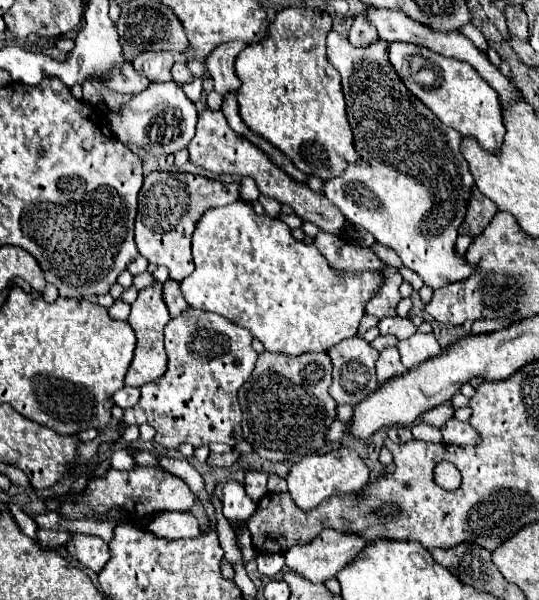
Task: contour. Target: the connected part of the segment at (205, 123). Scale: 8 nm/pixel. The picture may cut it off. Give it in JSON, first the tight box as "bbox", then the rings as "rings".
{"bbox":[189,108,347,238],"rings":[[[209,108],[203,110],[203,114],[199,116],[197,122],[197,134],[189,144],[189,160],[205,170],[211,170],[215,174],[237,174],[237,176],[249,176],[255,180],[257,188],[261,194],[271,196],[275,200],[279,200],[281,204],[289,204],[293,208],[293,212],[303,220],[303,222],[311,222],[315,226],[319,226],[319,230],[335,234],[339,238],[345,238],[343,234],[343,226],[347,222],[347,218],[341,214],[341,210],[327,202],[325,196],[315,194],[307,184],[299,184],[293,178],[289,178],[281,168],[277,168],[255,144],[251,144],[247,138],[239,136],[237,132],[231,130],[231,126],[227,124],[227,118],[223,116],[223,112],[213,112]]]}

